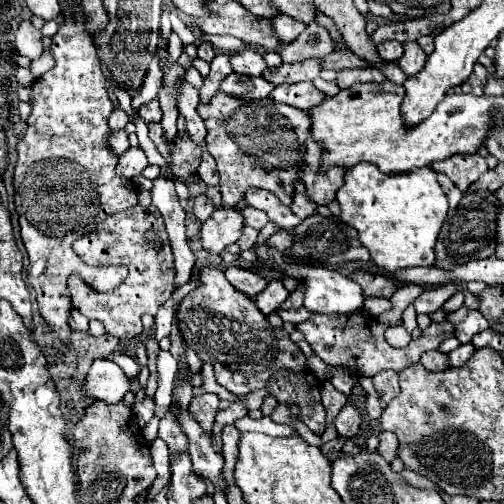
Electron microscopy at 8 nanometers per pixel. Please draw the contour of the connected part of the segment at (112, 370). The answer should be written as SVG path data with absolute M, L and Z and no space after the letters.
M96 359L90 367L84 391L100 401L116 403L130 391L130 381L114 361Z

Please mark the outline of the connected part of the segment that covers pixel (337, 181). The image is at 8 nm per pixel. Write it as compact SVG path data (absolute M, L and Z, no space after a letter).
M312 137L306 143L306 155L304 155L304 173L300 181L306 187L306 195L316 205L328 205L334 201L336 191L342 187L344 181L344 169L328 169L328 173L318 171L320 165L320 147Z

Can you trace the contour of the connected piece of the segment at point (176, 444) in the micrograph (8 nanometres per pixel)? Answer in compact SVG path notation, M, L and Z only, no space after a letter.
M166 413L164 419L160 419L160 429L158 429L158 437L166 441L170 453L182 453L188 447L188 441L184 437L184 433L180 431L180 425L176 425L176 417L172 417L172 413Z

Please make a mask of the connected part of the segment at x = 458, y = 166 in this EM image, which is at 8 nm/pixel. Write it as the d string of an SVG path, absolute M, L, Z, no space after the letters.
M458 153L458 155L448 157L448 161L438 161L436 165L432 165L432 169L448 175L450 181L460 191L466 191L472 183L476 183L476 179L484 171L488 171L488 165L486 165L486 159L480 157L478 153L472 153L472 155Z

